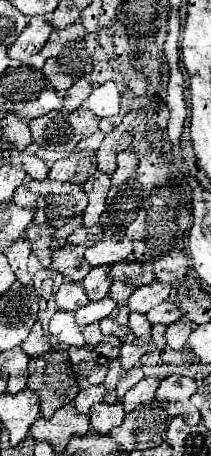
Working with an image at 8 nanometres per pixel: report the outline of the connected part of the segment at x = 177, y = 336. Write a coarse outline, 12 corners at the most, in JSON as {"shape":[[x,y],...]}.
{"shape":[[186,316],[166,328],[166,344],[180,350],[192,332]]}

